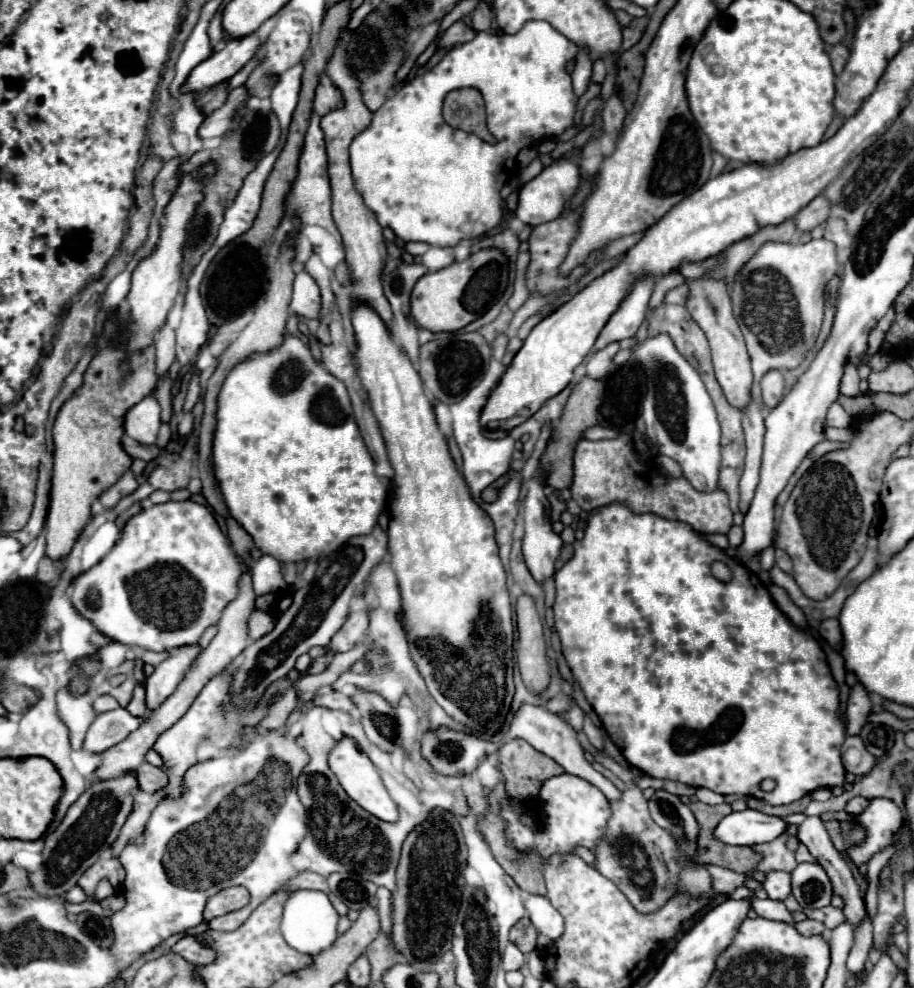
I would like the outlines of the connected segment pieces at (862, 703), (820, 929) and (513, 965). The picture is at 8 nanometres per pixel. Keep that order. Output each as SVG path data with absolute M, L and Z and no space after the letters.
M856 682L850 690L850 698L848 698L848 706L846 706L846 716L848 716L848 734L860 734L862 726L868 722L872 710L872 702L870 696L866 692L866 688Z
M804 920L804 922L798 922L798 924L794 924L794 926L796 926L796 930L798 930L800 934L804 934L804 936L824 934L824 932L826 932L826 926L824 926L822 922L818 922L818 920Z
M508 944L506 946L506 962L504 962L504 970L518 970L524 966L524 954L514 946Z

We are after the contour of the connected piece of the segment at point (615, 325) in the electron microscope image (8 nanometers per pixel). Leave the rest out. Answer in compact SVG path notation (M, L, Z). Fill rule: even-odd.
M652 276L636 280L630 294L624 298L620 308L612 314L608 324L602 328L592 352L598 352L612 342L620 342L620 340L632 338L636 334L636 330L640 328L640 324L644 320L644 312L648 308L648 300L654 290L654 284L656 284L656 278L652 278Z

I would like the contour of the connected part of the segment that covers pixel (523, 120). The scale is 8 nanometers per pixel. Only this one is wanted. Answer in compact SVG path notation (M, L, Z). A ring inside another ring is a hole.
M534 20L534 22L526 22L522 26L520 32L512 34L512 36L506 36L506 34L490 34L490 32L478 32L474 40L466 42L466 44L460 44L460 46L454 46L448 50L448 54L428 72L424 74L418 74L414 80L410 82L404 82L398 92L394 96L390 96L374 114L372 114L372 122L366 130L362 130L354 142L350 144L350 164L352 164L352 174L354 174L354 186L356 190L360 192L360 196L364 198L364 204L366 208L378 218L378 224L382 228L392 228L394 234L404 240L404 242L426 242L426 244L440 244L440 246L454 246L458 244L460 240L470 240L470 238L476 238L480 234L486 234L490 232L494 226L498 226L504 218L504 208L502 208L502 198L500 198L500 192L498 188L502 188L502 184L506 182L506 174L504 174L504 160L514 160L514 156L518 156L518 152L522 150L522 146L526 144L532 144L532 142L540 142L544 138L556 138L560 136L566 128L572 126L574 122L574 108L576 108L576 100L578 96L574 94L572 90L572 78L566 70L566 64L578 54L578 46L574 42L570 42L564 34L560 34L550 22L544 22L544 20ZM456 88L478 88L484 96L484 102L486 102L486 114L488 114L488 130L490 134L496 138L492 144L490 142L484 142L480 140L476 134L468 134L464 130L458 130L458 128L450 128L444 118L442 118L442 102L446 98L446 94L450 90L456 90Z

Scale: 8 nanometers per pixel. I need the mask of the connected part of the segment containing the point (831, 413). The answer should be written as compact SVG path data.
M834 402L828 410L828 418L826 418L826 424L828 426L834 426L834 428L844 428L844 426L850 426L850 414L838 404Z

